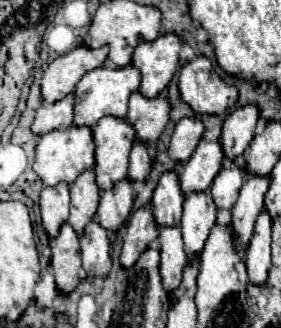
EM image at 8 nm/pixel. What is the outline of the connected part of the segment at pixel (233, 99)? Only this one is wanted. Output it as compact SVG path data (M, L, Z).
M197 56L181 68L179 92L197 114L225 114L237 104L237 88L225 84L205 56Z

